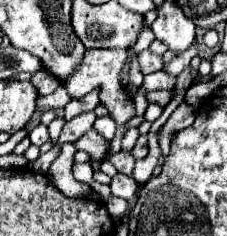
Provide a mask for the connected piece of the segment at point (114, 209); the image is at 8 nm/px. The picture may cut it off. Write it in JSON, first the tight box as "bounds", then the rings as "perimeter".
{"bounds":[106,196,128,218],"perimeter":[[[112,196],[108,203],[106,202],[107,209],[111,216],[122,218],[128,211],[128,202],[124,199]]]}

